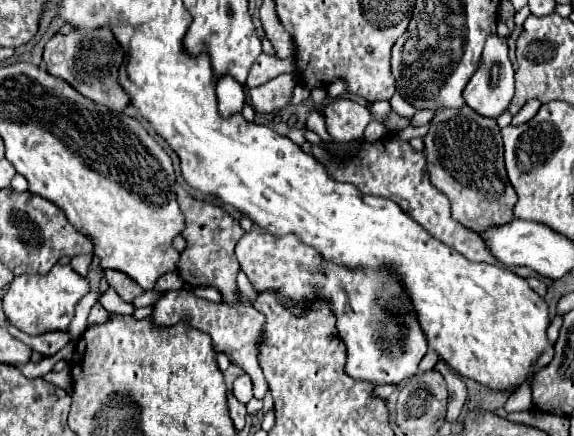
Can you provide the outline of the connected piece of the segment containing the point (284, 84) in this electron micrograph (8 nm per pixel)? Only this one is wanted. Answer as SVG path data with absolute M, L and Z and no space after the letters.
M280 74L262 86L250 88L248 94L256 112L280 112L290 106L294 86L292 74Z

